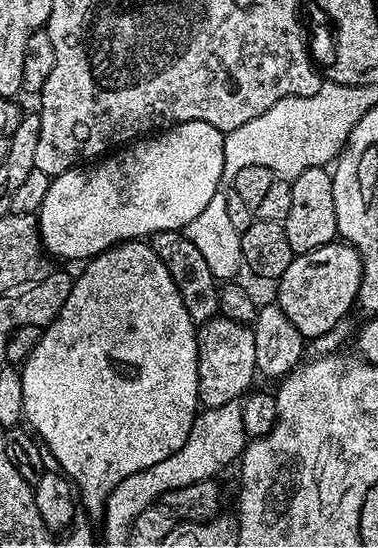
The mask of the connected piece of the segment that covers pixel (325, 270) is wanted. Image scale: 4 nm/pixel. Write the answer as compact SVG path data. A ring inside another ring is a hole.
M335 241L320 249L312 249L303 255L294 256L292 265L288 265L288 269L284 269L282 276L276 280L276 287L278 287L276 302L284 317L288 317L288 321L292 321L296 329L300 329L303 340L313 341L316 337L328 333L328 329L332 329L337 323L343 322L350 310L355 310L361 280L360 253L345 241Z

